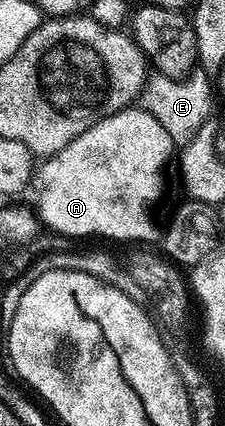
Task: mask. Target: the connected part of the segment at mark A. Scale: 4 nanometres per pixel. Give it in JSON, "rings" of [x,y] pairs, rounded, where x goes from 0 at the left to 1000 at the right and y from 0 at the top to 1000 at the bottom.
{"rings":[[[578,246],[569,251],[556,251],[529,265],[484,270],[471,275],[471,279],[444,279],[444,284],[422,293],[404,293],[404,303],[387,303],[351,322],[333,322],[333,331],[316,331],[316,340],[298,340],[289,347],[280,347],[280,352],[271,352],[258,364],[222,364],[196,376],[196,380],[187,380],[200,383],[187,387],[187,392],[178,385],[173,420],[182,411],[182,451],[173,451],[164,458],[164,477],[156,474],[156,493],[164,502],[178,505],[187,523],[196,523],[222,542],[253,542],[267,552],[298,552],[311,556],[338,556],[338,552],[471,552],[471,556],[484,561],[680,561],[698,552],[702,559],[707,533],[698,542],[698,523],[689,516],[680,516],[680,484],[689,484],[693,477],[707,474],[716,467],[716,446],[724,446],[733,439],[733,390],[747,387],[751,371],[764,369],[769,354],[778,364],[778,338],[769,333],[764,322],[747,317],[738,303],[724,303],[724,293],[716,293],[711,286],[689,279],[671,263],[644,261],[640,254],[631,254],[622,246]]]}

